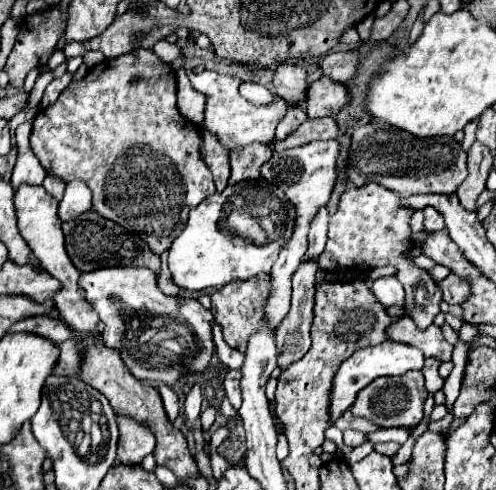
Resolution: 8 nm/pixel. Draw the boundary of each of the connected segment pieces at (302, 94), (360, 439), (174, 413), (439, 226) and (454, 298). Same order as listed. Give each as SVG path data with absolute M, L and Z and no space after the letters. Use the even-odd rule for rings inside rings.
M281 64L275 74L275 90L277 96L281 96L287 104L299 106L307 100L307 72L301 66L289 66Z
M345 430L345 432L343 432L343 444L345 444L345 446L355 448L355 446L361 446L363 442L367 442L367 436L365 436L365 434L355 432L355 430Z
M159 384L157 390L159 390L161 398L163 398L163 406L165 406L165 412L167 412L169 420L175 422L175 418L179 416L179 398L177 398L177 394L165 384Z
M433 206L423 208L423 214L425 214L425 230L435 232L435 230L443 230L443 228L445 228L443 216L441 216Z
M451 272L441 284L441 290L443 290L443 300L447 302L447 304L463 304L463 300L467 298L467 296L471 296L471 286L469 286L469 282L465 284L465 280L463 278L459 278L455 272Z

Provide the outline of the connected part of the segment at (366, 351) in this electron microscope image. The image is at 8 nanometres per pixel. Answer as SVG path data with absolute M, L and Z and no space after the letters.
M381 342L377 346L371 348L361 348L357 352L353 352L353 356L349 360L345 360L341 364L341 368L337 370L337 380L333 382L333 404L331 404L331 416L333 420L347 408L351 408L357 392L361 388L365 388L367 384L371 384L375 378L379 376L403 376L409 370L421 370L425 362L425 356L419 348L413 348L409 344L401 344L401 342Z

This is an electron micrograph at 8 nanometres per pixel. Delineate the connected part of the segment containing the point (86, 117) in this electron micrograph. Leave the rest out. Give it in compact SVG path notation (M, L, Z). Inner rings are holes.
M139 48L105 60L91 68L83 80L71 82L51 106L35 116L29 142L47 174L61 178L65 184L83 180L93 192L95 212L139 234L157 254L167 250L181 234L189 210L215 192L211 172L199 154L199 128L177 110L177 76L153 50ZM133 76L141 80L131 84Z

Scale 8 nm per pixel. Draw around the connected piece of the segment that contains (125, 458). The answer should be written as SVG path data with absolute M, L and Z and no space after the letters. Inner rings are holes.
M117 416L117 424L119 424L119 448L117 448L119 462L127 466L141 464L143 458L153 452L155 436L145 426L125 416Z

